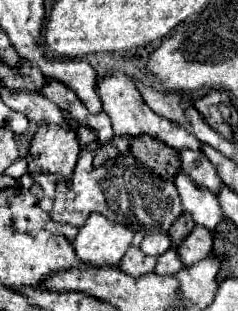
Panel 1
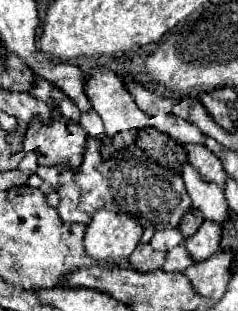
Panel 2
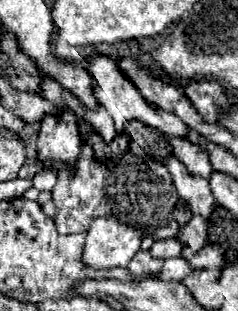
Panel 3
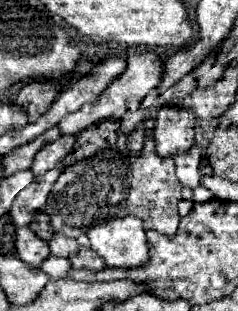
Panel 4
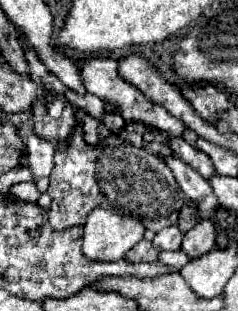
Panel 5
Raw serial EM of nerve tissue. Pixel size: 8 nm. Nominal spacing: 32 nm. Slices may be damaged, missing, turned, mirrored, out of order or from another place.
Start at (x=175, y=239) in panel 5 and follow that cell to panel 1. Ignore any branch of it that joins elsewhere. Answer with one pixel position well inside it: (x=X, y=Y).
(x=155, y=245)

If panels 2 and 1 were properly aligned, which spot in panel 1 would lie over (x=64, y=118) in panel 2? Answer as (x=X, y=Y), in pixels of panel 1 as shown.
(x=72, y=115)

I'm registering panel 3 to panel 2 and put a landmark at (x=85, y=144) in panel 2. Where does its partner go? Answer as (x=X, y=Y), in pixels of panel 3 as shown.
(x=82, y=154)

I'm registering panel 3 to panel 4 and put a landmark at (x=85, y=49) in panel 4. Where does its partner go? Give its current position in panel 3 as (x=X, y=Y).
(x=156, y=48)

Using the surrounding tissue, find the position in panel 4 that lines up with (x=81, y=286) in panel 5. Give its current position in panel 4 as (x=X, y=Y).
(x=147, y=292)

